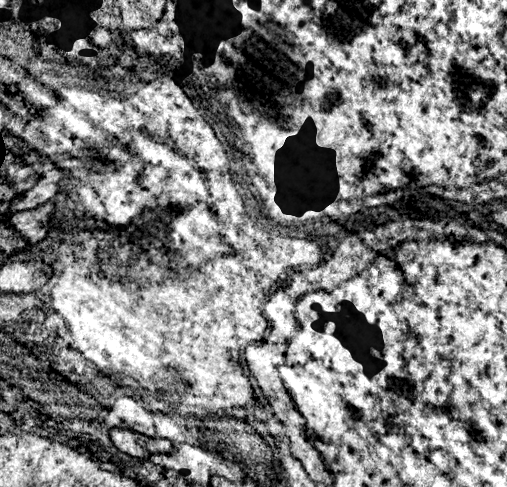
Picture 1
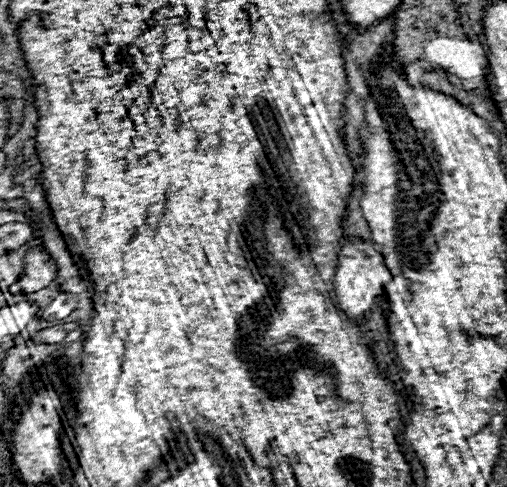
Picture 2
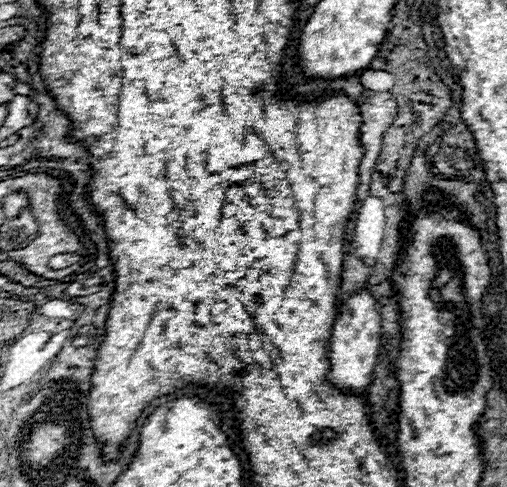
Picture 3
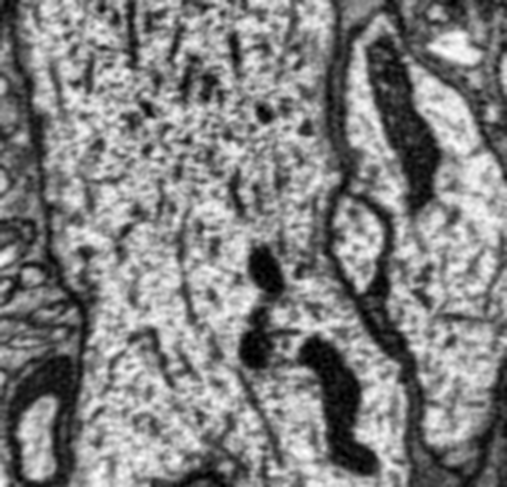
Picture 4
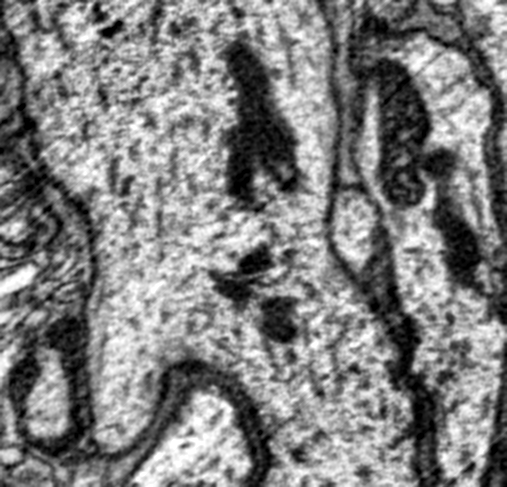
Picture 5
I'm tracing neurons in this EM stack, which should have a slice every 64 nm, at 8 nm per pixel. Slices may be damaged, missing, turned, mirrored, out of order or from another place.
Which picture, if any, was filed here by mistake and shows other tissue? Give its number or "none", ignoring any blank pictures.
1

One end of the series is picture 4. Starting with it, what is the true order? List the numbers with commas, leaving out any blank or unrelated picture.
4, 2, 5, 3

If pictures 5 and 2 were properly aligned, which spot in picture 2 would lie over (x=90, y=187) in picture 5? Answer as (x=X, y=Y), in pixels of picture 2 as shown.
(x=100, y=230)

